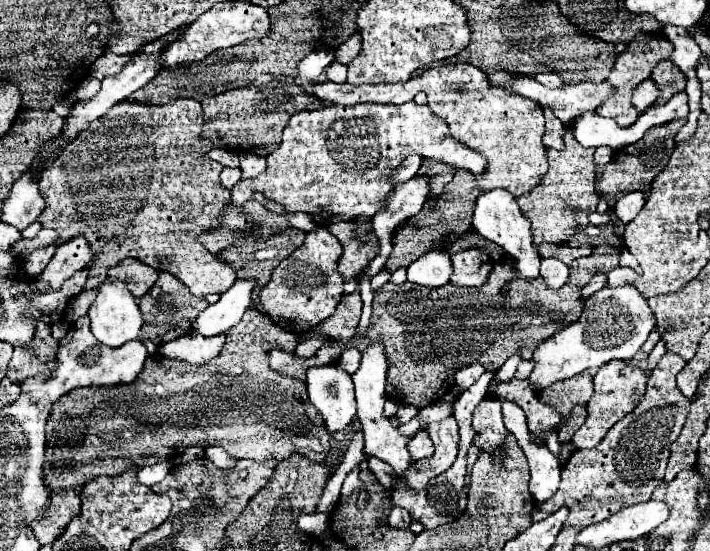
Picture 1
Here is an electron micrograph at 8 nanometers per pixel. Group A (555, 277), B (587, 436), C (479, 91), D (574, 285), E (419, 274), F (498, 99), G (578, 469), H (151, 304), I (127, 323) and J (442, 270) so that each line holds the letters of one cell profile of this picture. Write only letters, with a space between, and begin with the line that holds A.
A
B
C F
D
E J
G
H
I

